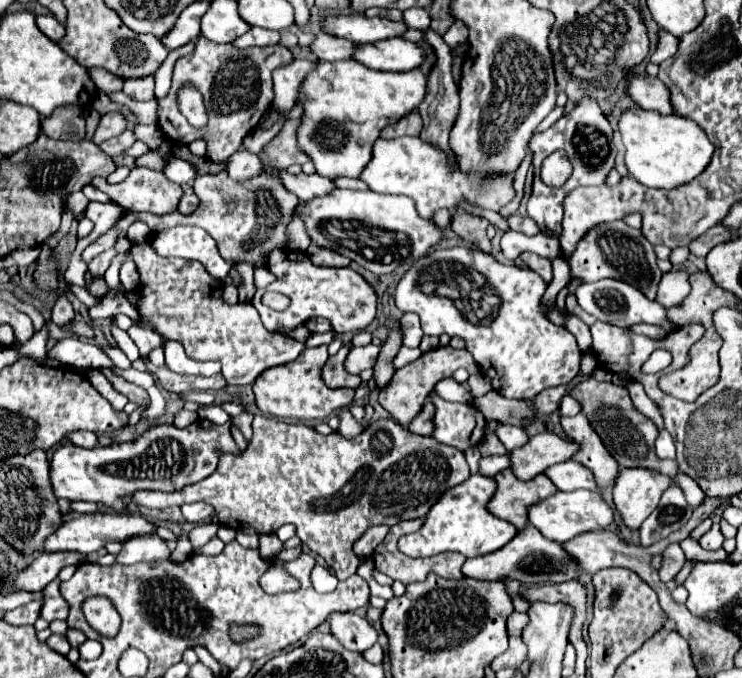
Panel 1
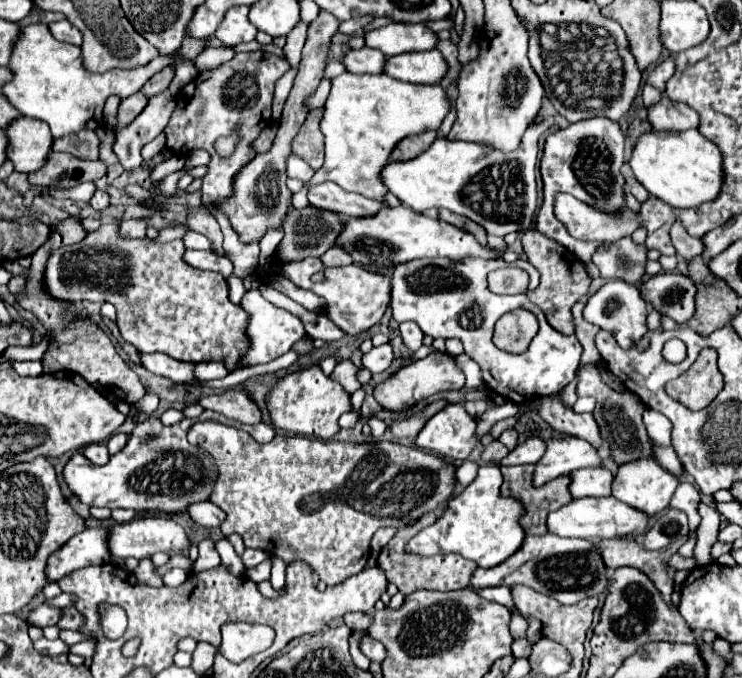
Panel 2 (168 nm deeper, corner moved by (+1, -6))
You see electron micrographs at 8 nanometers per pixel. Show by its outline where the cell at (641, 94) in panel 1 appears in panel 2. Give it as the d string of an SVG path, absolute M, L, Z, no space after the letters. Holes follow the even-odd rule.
M666 95L658 105L648 109L648 119L656 131L686 131L698 129L698 113L686 103L678 103L668 99Z

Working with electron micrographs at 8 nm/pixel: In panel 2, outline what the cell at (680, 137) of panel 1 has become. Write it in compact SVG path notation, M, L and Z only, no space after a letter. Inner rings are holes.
M698 129L690 131L650 131L634 145L630 167L634 177L648 189L650 195L662 199L676 209L700 207L714 201L724 185L724 165L718 145L702 137Z

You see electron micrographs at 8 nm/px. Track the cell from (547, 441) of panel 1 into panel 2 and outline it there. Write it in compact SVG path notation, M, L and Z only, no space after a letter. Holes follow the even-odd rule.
M578 437L550 439L546 455L538 461L534 473L534 485L540 487L560 475L570 475L582 467L598 467L602 463L596 447Z

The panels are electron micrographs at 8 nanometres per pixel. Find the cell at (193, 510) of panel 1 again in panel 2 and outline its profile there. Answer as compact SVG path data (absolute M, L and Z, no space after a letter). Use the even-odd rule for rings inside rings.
M210 501L190 505L188 513L198 525L204 525L204 527L220 527L222 519L226 519L226 513Z

